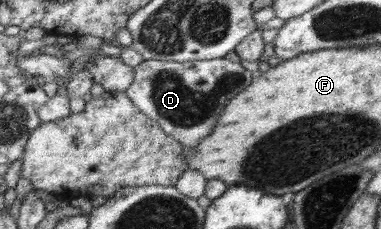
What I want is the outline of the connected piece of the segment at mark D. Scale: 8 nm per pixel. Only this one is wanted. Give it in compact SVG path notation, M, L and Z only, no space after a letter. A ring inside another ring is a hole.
M225 58L192 62L145 59L133 71L134 78L126 96L172 139L188 148L196 147L212 133L226 103L248 87L254 77L254 73L244 69L241 63Z

